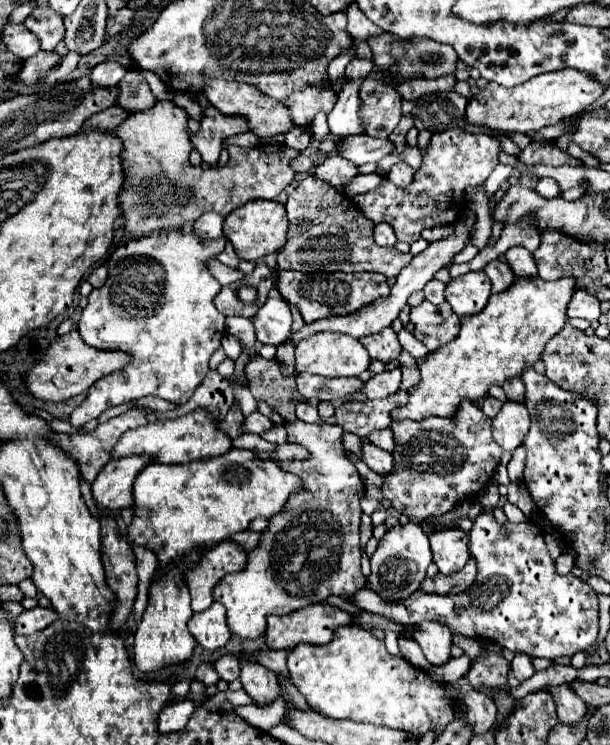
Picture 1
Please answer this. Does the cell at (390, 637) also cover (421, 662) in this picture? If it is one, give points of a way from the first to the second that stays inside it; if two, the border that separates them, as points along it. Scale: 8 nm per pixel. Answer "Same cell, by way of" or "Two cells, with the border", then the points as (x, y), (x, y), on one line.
Two cells, with the border (400, 635), (398, 639), (398, 645), (400, 647), (402, 655), (404, 655), (404, 658)

